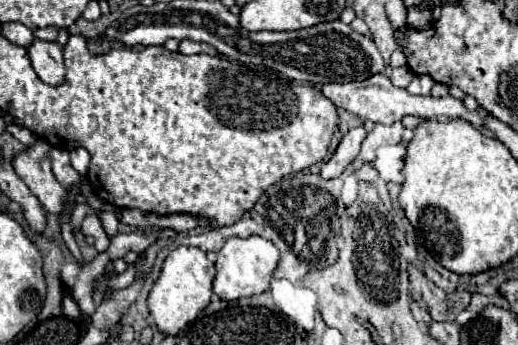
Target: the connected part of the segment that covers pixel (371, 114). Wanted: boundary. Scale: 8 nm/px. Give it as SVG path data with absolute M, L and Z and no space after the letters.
M375 75L369 77L367 81L353 81L353 83L325 83L321 85L321 93L329 97L337 107L343 107L345 111L357 115L361 121L371 121L371 123L383 123L391 125L395 121L401 121L405 115L415 115L421 119L433 119L433 117L447 117L447 119L465 119L473 123L475 127L483 125L483 115L487 115L485 109L477 111L467 111L465 105L459 99L453 97L415 97L407 93L401 87L395 87L387 75Z

